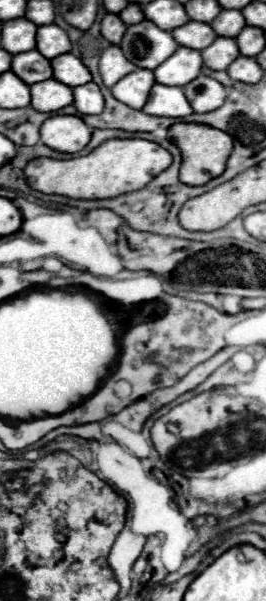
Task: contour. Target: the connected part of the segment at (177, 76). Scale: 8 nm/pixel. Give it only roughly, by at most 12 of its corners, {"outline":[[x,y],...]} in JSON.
{"outline":[[179,46],[155,72],[165,86],[187,86],[201,74],[199,50]]}

